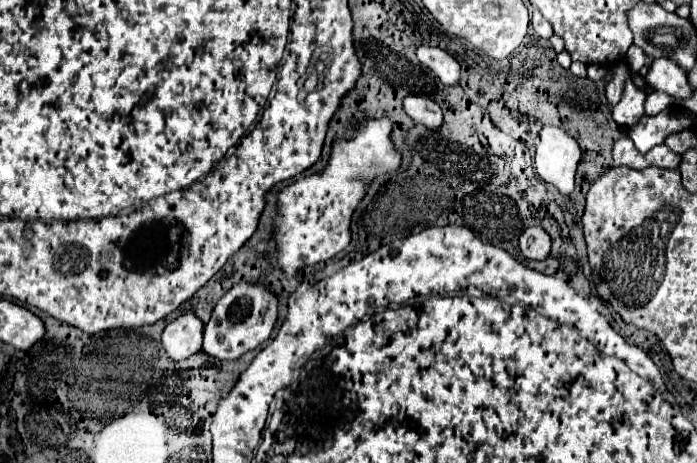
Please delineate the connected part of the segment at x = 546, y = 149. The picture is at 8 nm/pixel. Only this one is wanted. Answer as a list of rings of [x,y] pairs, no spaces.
[[[543,126],[539,130],[539,144],[535,152],[537,174],[555,184],[561,194],[571,194],[575,190],[575,170],[581,160],[579,144],[557,126]]]

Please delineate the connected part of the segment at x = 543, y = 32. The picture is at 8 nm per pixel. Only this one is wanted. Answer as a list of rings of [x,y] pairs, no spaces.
[[[533,10],[533,16],[531,16],[531,26],[533,30],[541,36],[541,38],[551,38],[553,36],[553,30],[551,30],[551,24],[541,16],[539,10]]]

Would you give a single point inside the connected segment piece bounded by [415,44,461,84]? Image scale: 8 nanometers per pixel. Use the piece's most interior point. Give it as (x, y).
(445, 66)

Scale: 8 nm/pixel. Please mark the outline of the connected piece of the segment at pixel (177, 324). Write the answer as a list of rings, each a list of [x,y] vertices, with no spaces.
[[[185,312],[163,330],[163,348],[171,360],[185,360],[191,354],[201,350],[203,340],[203,322],[193,312]]]

